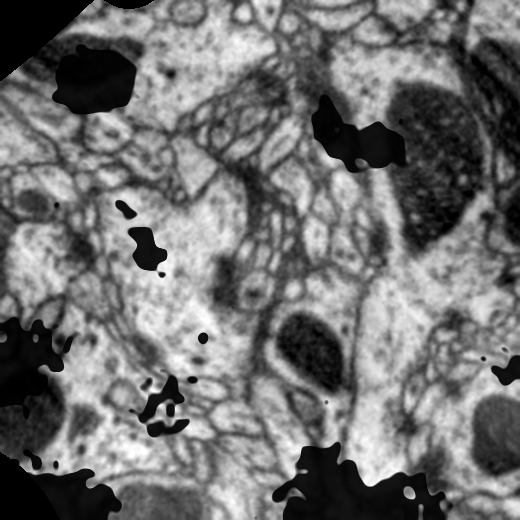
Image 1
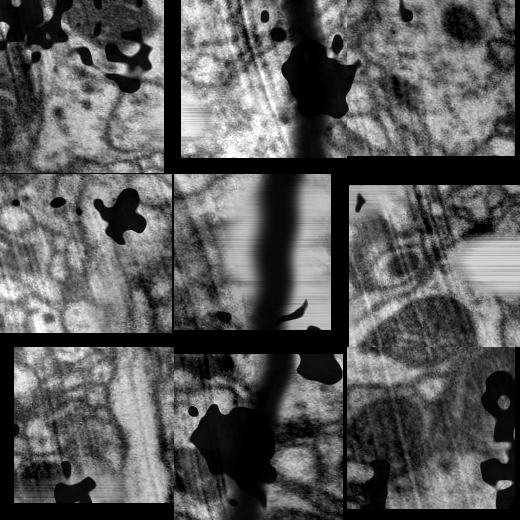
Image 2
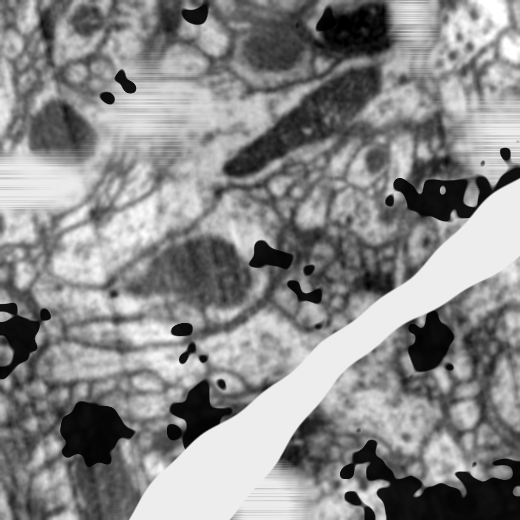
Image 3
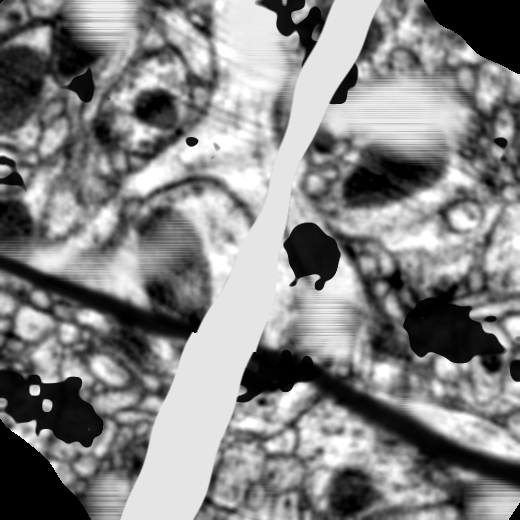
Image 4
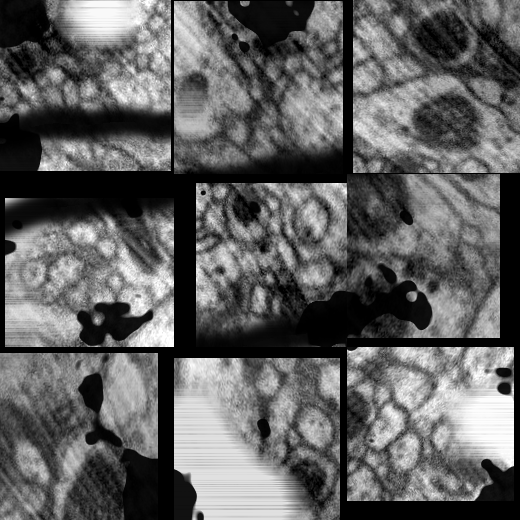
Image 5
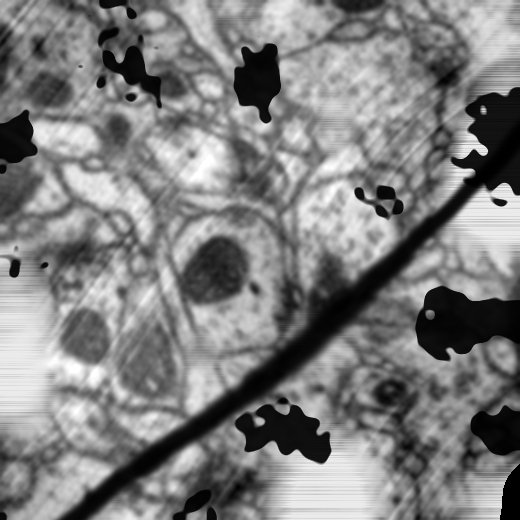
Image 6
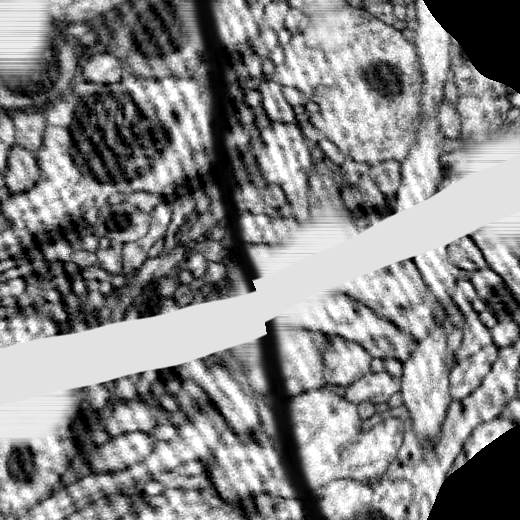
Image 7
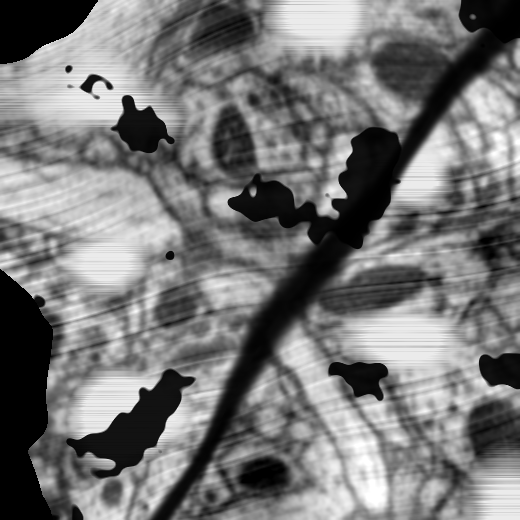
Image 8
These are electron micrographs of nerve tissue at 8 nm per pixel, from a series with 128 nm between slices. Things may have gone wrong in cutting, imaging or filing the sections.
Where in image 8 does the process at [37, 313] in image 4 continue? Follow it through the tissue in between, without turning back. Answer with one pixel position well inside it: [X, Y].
[481, 97]

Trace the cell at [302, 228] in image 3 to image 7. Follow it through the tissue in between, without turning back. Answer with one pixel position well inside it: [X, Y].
[341, 315]

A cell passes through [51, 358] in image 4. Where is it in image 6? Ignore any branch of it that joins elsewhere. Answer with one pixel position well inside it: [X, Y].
[298, 15]

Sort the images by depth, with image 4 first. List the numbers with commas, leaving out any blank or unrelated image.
4, 8, 6, 5, 7, 2, 1, 3

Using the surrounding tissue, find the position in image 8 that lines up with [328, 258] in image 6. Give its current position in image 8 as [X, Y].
[387, 279]

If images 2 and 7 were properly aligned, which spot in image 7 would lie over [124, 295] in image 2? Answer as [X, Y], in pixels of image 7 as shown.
[426, 271]

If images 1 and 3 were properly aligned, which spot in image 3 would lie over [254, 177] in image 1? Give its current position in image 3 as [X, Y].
[378, 257]

